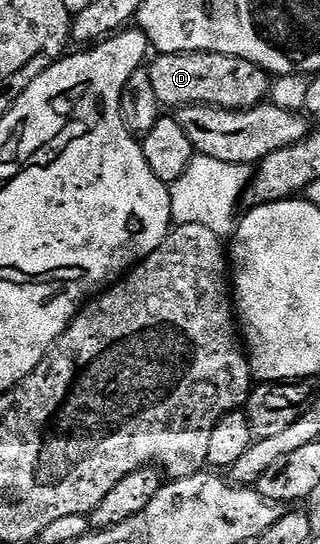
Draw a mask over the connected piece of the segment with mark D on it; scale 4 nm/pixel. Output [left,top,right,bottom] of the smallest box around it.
[149,53,272,109]

